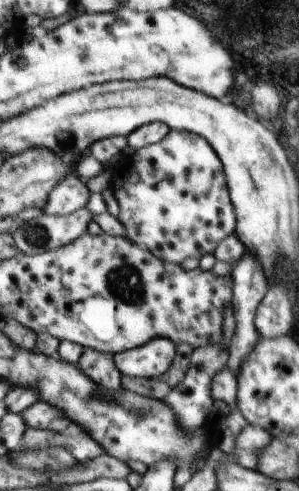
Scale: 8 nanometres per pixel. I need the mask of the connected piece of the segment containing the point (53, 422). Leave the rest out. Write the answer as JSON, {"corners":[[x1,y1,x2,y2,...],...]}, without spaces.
{"corners":[[36,401,32,406,22,411,20,416,24,419,27,427,57,433,61,433,72,423,60,409,51,407,42,401]]}

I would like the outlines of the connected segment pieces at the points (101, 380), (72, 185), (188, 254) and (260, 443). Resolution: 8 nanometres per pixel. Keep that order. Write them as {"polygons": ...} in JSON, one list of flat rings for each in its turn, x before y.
{"polygons":[[[84,349,78,359,80,370,83,370,96,384,112,390,121,388,121,372,115,367,112,353,100,352,94,349]],[[70,173,53,187,43,210,49,215,65,217,82,207,86,207,90,195,91,192,83,179]],[[170,129,170,132,168,132,162,141,152,143,146,148,137,150,131,160,128,167,122,168,121,170,113,170,110,190,113,191,119,204,120,212,118,220,126,227,127,234,125,236,131,239,132,242,135,242,139,247,151,251,152,254,155,254,158,258,166,262,180,265,182,260,186,260,186,258,196,257,200,259,205,254,213,254,220,240,235,232,237,216,230,197,226,168,223,166,223,161,219,158,219,153,203,136,197,135,192,131]],[[247,424,236,441,234,456,244,468,257,470,261,450,271,444,272,436,262,427]]]}

